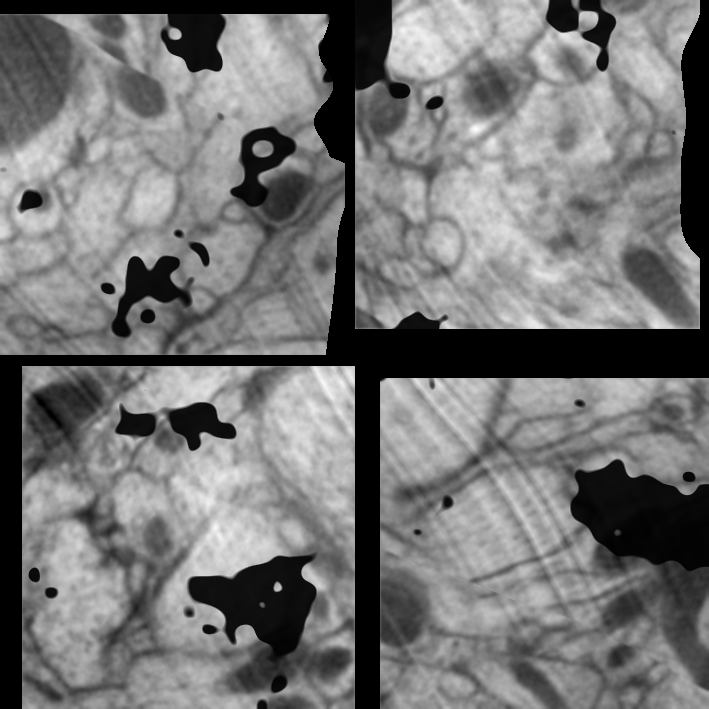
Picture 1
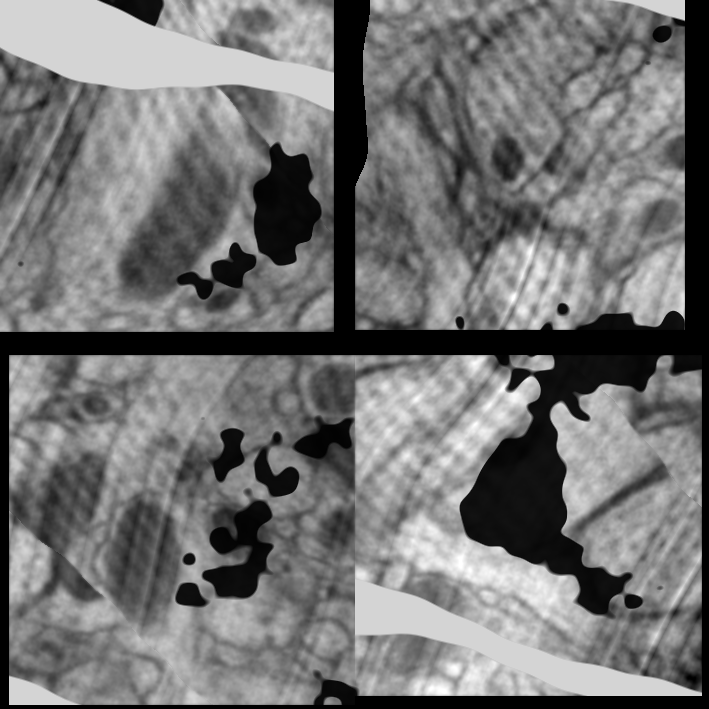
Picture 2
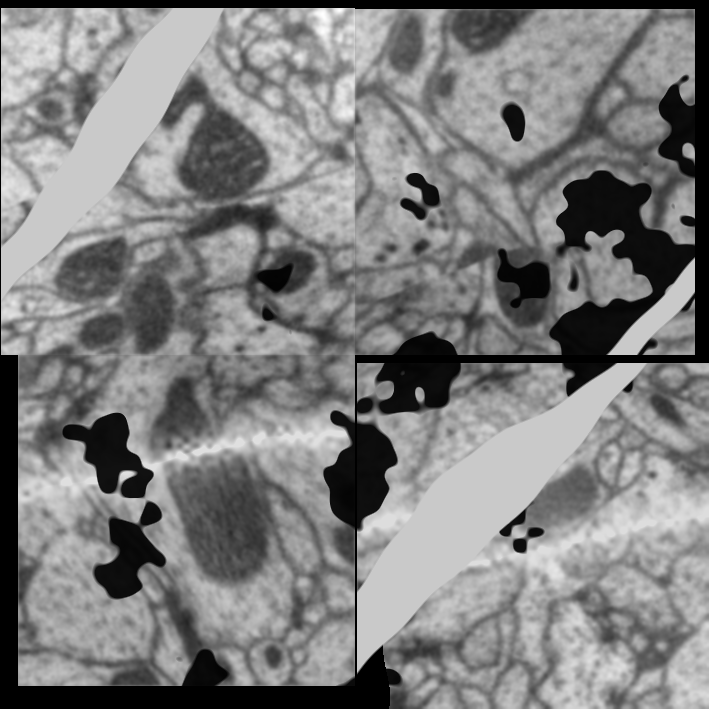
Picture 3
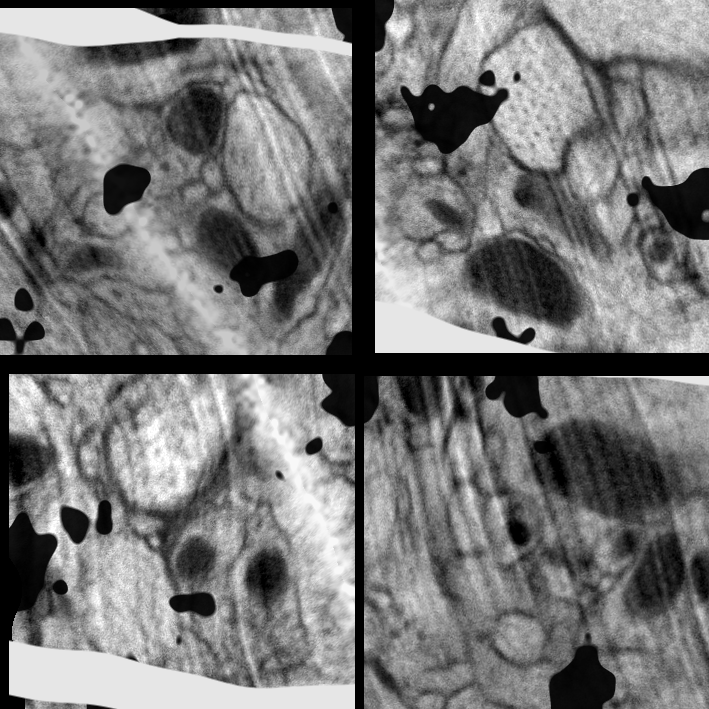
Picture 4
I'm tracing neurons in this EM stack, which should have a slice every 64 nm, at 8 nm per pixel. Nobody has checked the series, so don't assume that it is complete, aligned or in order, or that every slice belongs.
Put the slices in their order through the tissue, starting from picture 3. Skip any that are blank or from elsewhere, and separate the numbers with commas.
3, 1, 4, 2

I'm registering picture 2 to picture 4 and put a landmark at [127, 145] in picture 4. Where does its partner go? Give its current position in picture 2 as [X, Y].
[266, 595]

